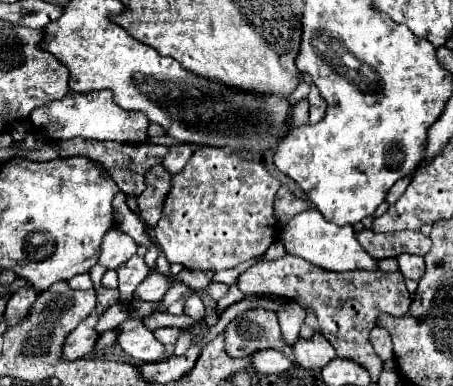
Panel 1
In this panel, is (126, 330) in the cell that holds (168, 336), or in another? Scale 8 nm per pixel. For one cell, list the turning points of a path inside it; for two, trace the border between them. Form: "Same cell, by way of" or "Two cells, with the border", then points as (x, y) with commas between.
Two cells, with the border (153, 332), (155, 339), (158, 340), (159, 343), (162, 343), (163, 347), (167, 347), (169, 349)

